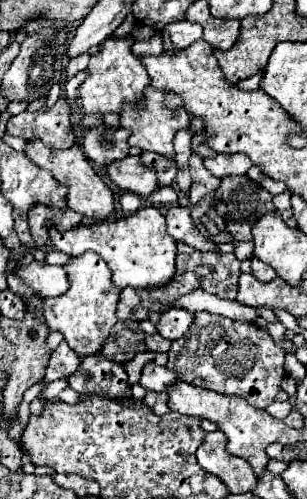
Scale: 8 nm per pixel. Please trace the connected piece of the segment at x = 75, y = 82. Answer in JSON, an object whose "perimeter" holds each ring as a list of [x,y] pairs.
{"perimeter":[[[86,70],[81,71],[79,74],[66,81],[65,90],[68,101],[73,102],[77,100],[78,88],[85,79],[85,76],[87,76]]]}

